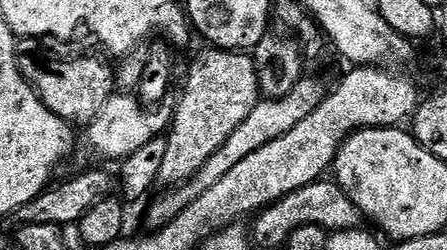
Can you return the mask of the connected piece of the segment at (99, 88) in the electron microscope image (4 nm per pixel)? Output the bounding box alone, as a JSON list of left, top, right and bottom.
[17,54,115,126]

